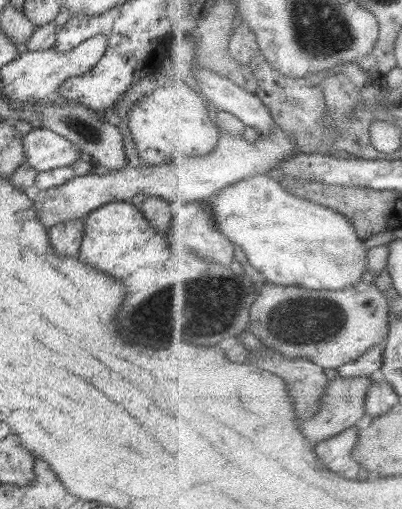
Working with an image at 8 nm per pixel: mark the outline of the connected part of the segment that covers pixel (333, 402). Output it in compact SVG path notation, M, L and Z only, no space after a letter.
M374 374L369 377L343 377L339 375L331 381L327 395L322 397L322 408L318 415L313 419L299 421L303 433L313 445L318 446L333 436L338 436L347 429L355 427L368 414L367 396L370 396L371 387L377 381L377 377L381 378L381 375Z

